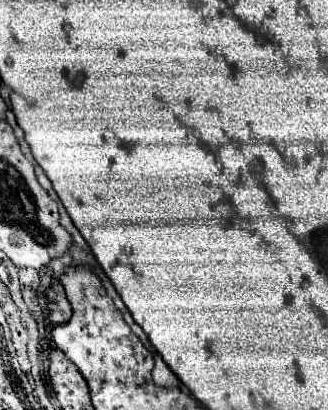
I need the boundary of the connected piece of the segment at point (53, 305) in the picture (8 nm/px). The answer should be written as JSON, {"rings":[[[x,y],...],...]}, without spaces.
{"rings":[[[54,280],[52,286],[46,290],[46,314],[50,320],[50,326],[58,326],[58,324],[66,324],[72,316],[72,310],[66,294],[64,294],[64,286],[60,284],[60,280]]]}

